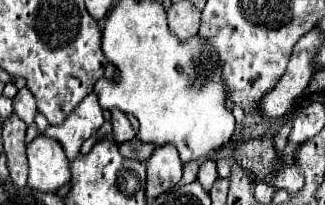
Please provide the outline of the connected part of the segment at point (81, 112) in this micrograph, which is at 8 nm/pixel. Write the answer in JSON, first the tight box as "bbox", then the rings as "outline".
{"bbox":[43,93,103,161],"outline":[[[89,93],[61,125],[49,125],[43,135],[59,141],[67,159],[73,161],[81,149],[81,143],[95,135],[103,121],[103,109],[97,103],[97,95]]]}

